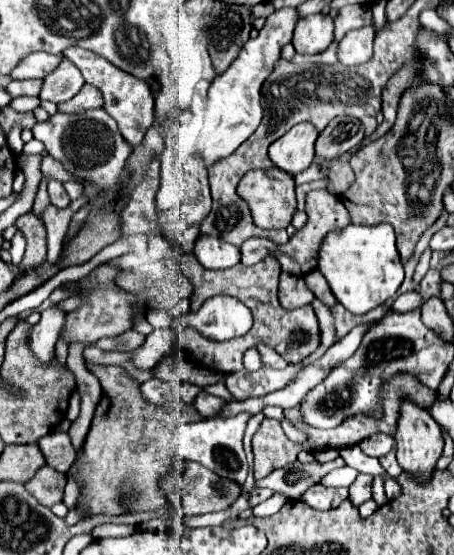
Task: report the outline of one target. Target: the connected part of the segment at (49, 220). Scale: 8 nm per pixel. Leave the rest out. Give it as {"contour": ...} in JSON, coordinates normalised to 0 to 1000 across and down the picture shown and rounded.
{"contour":[[[178,355],[165,362],[165,369],[152,369],[143,377],[108,369],[104,380],[95,384],[95,405],[104,413],[104,474],[108,477],[130,477],[134,470],[134,452],[139,452],[139,427],[152,413],[161,384],[174,377],[174,369],[187,369],[192,355]]]}

